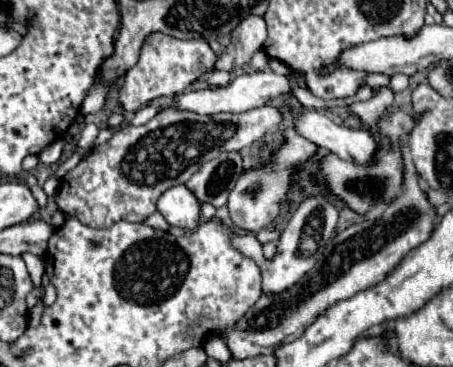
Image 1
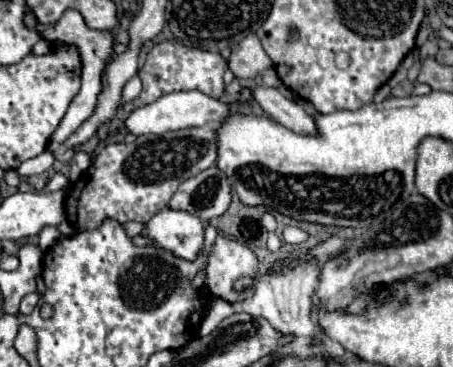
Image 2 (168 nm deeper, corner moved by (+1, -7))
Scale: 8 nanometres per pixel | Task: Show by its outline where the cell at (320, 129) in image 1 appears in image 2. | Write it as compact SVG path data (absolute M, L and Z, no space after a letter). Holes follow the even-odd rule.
M253 86L251 98L279 124L293 128L293 132L313 132L313 118L295 102L285 98L277 88Z

